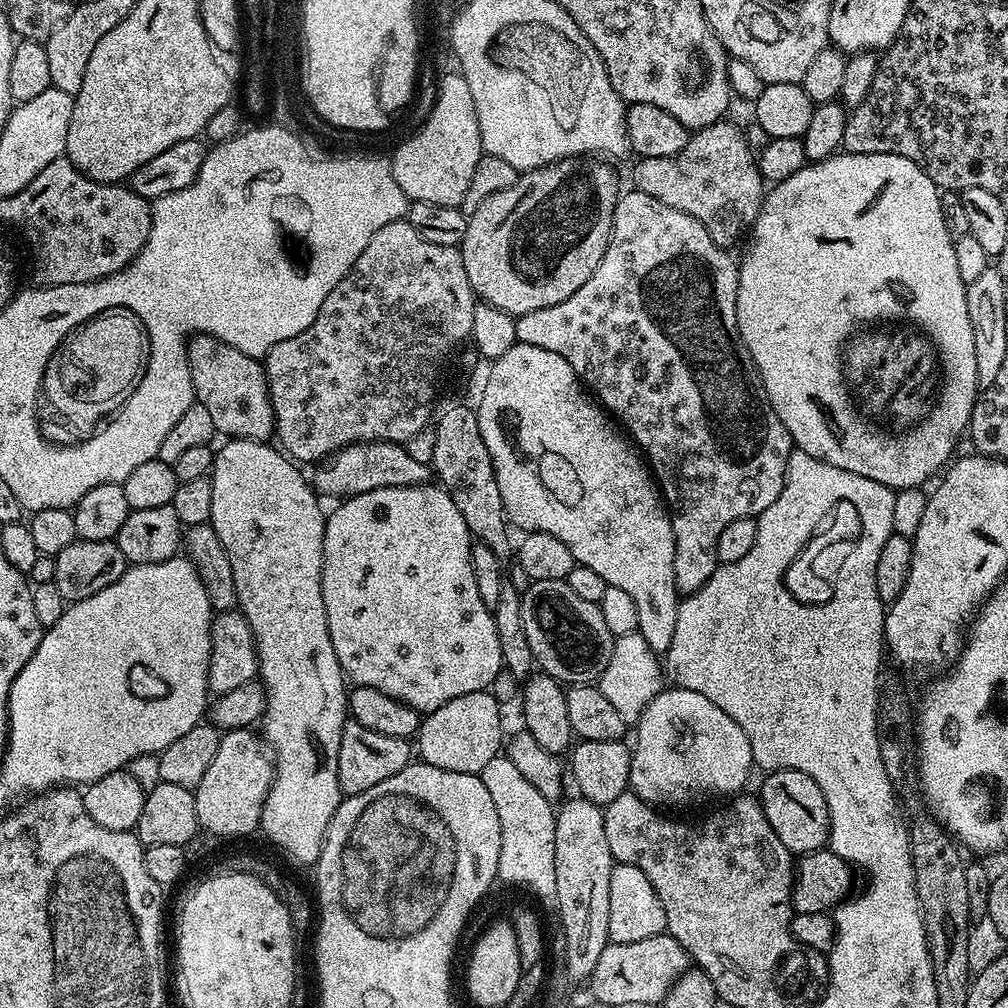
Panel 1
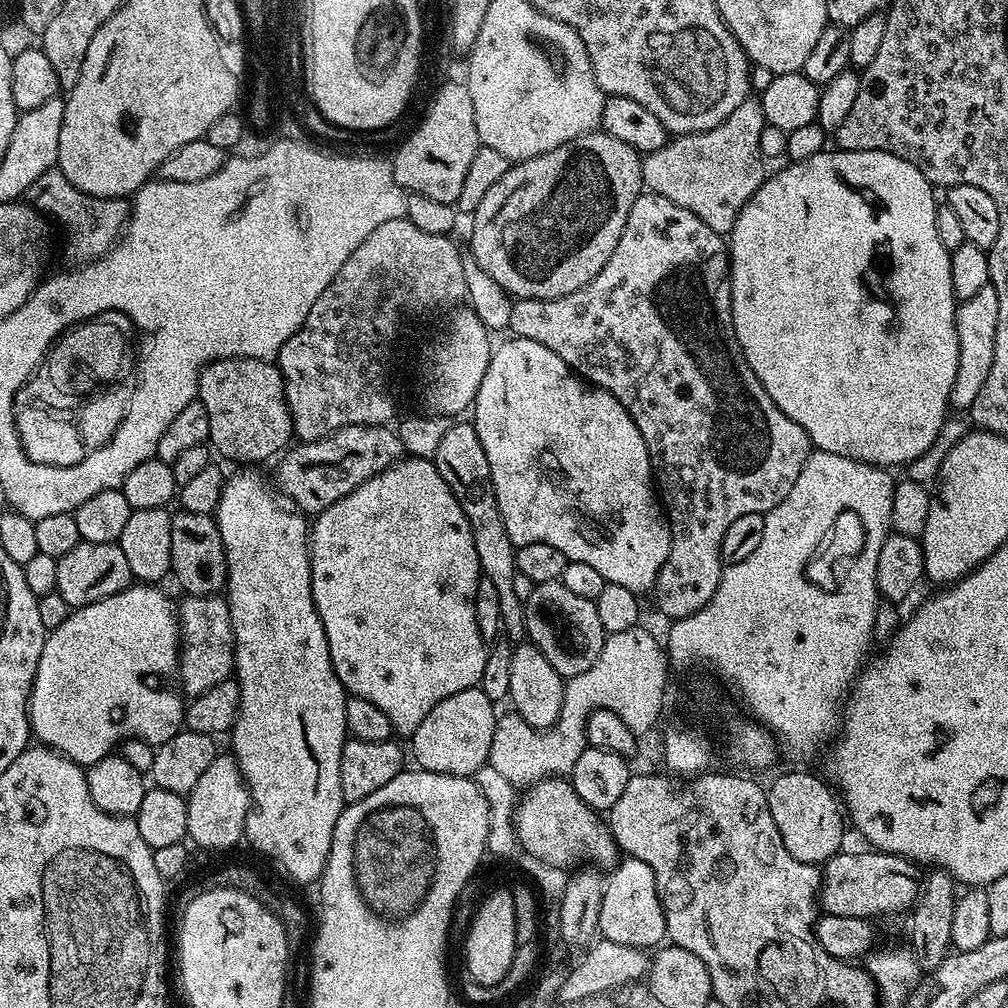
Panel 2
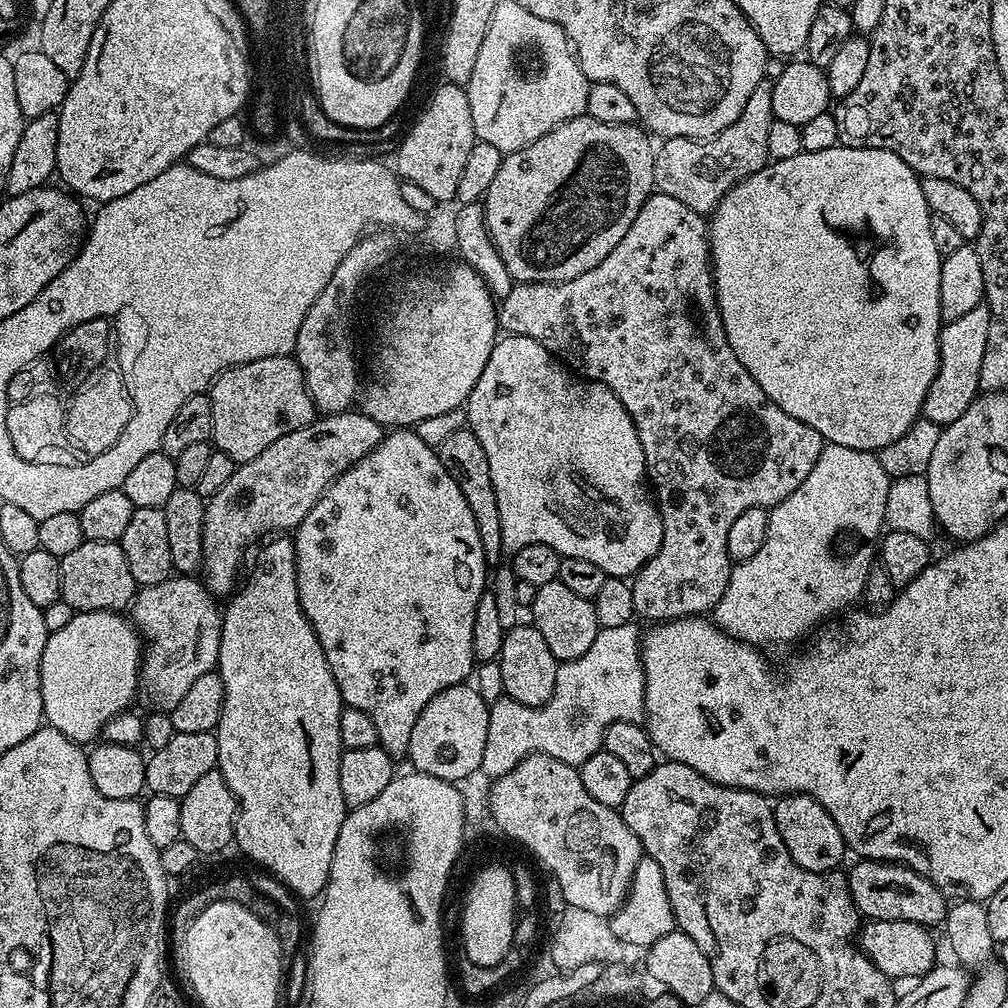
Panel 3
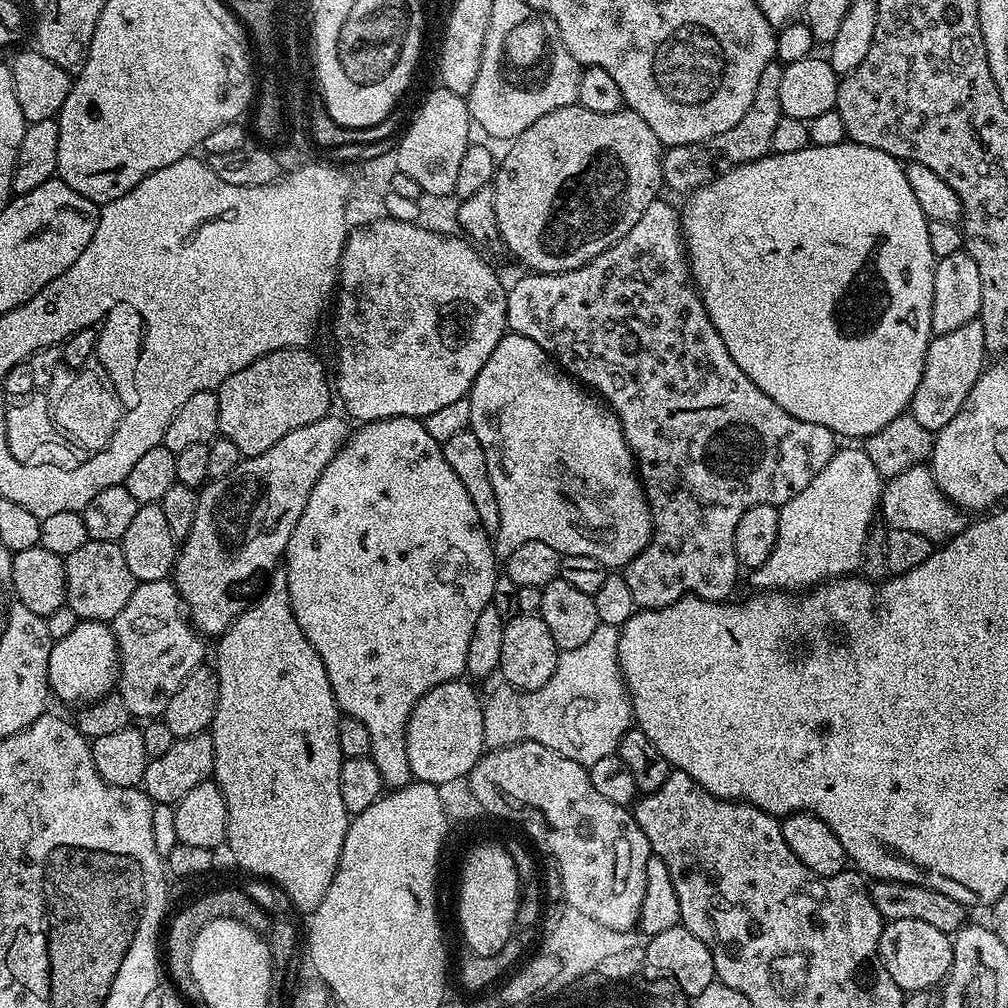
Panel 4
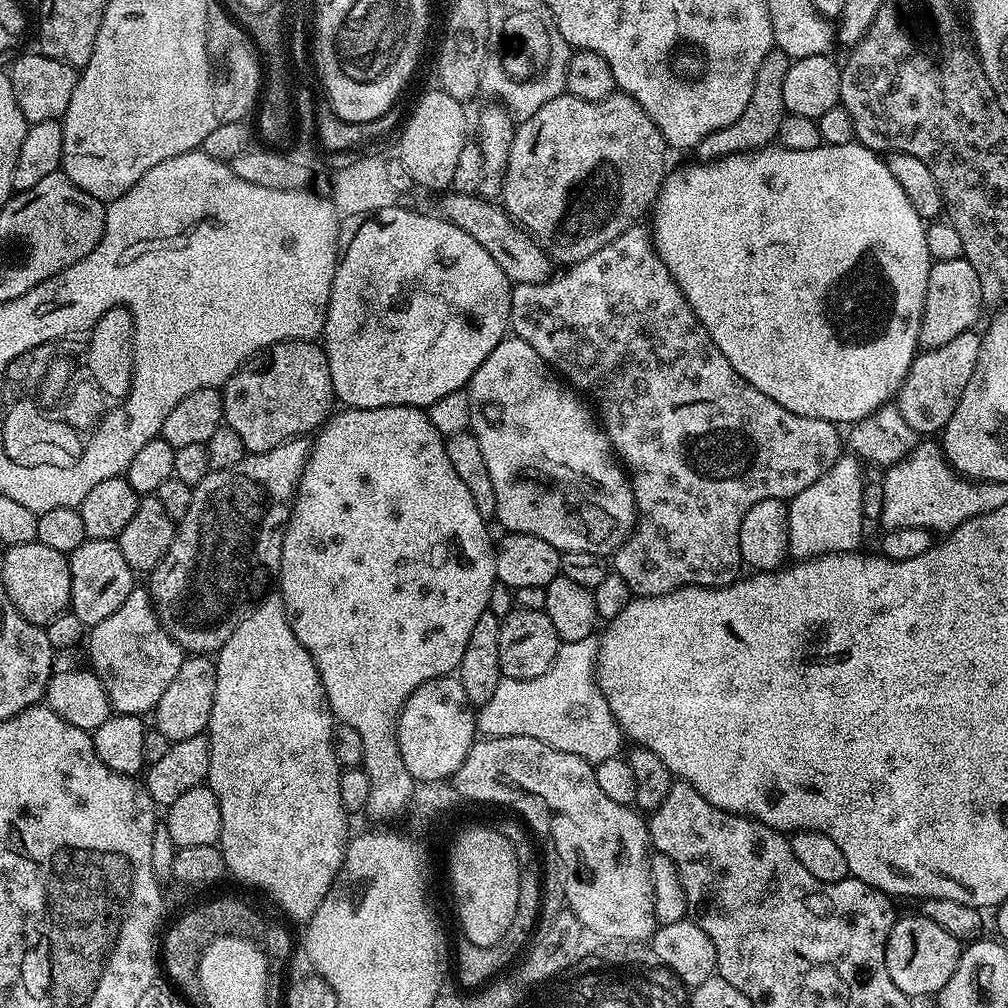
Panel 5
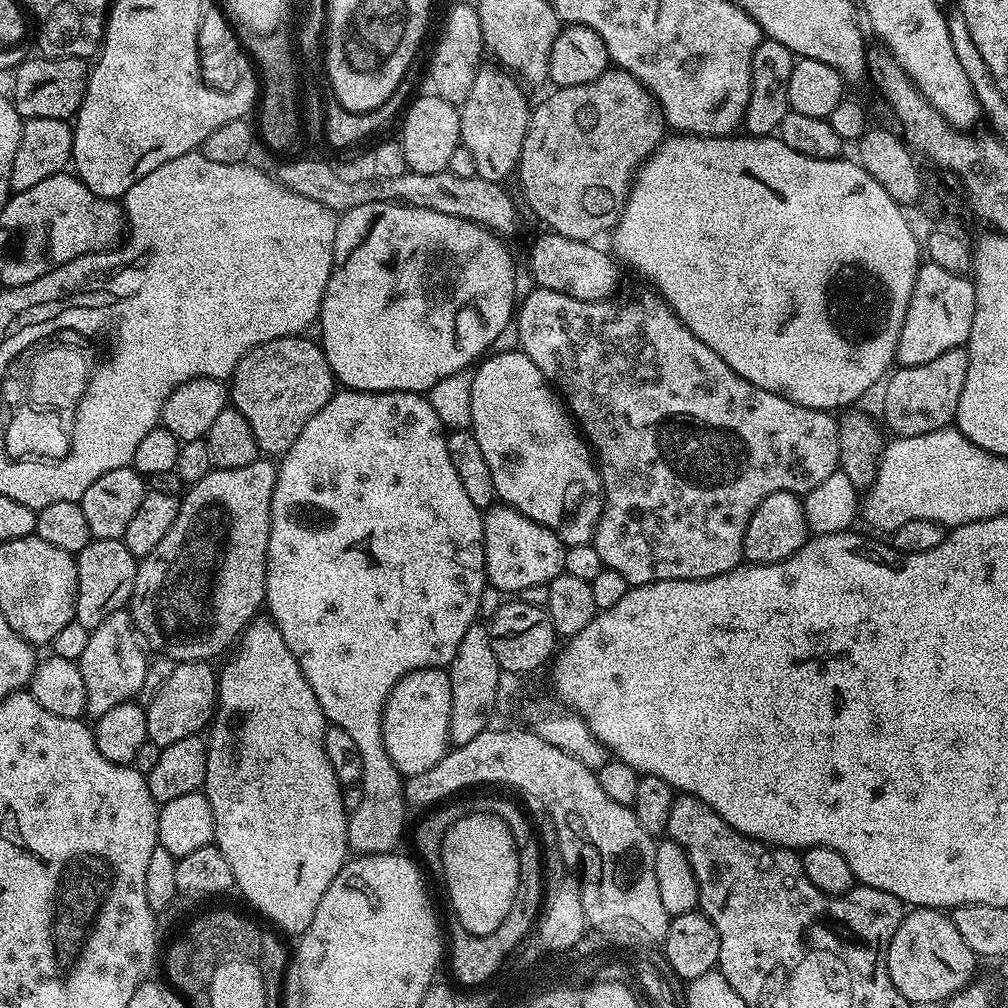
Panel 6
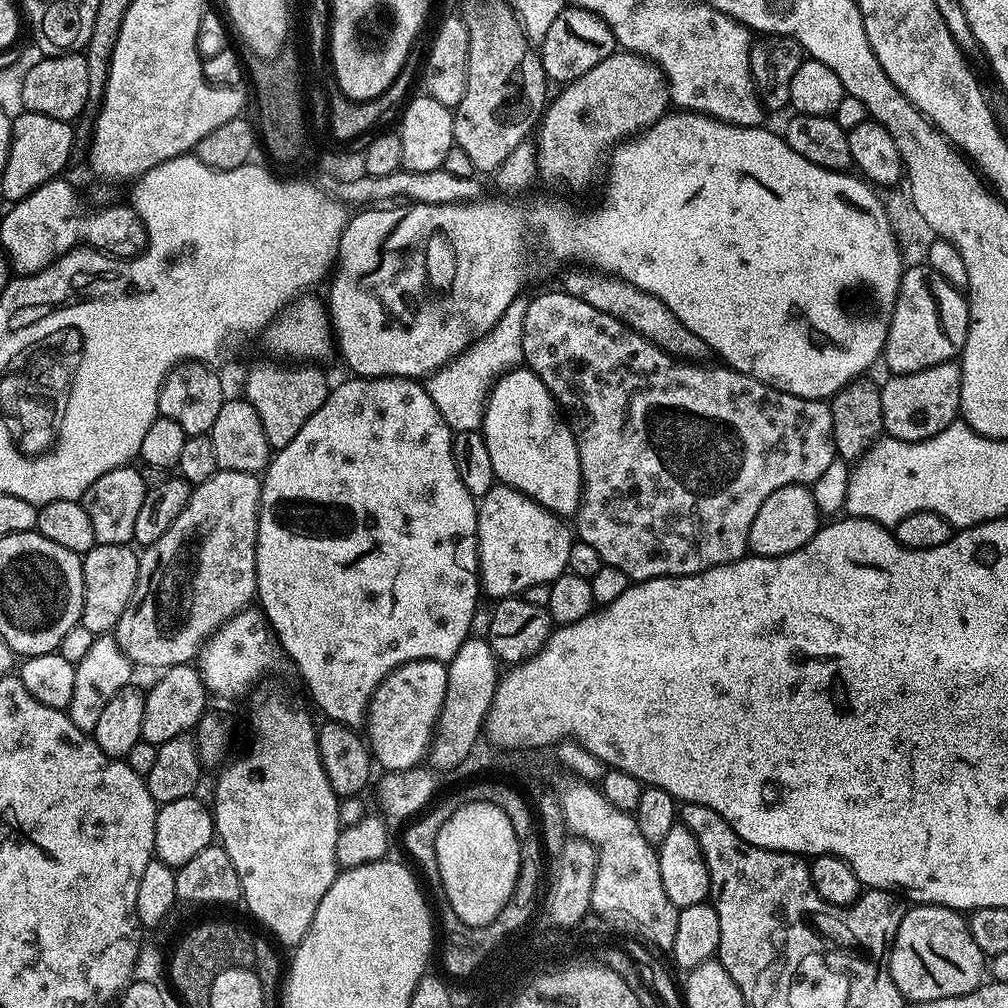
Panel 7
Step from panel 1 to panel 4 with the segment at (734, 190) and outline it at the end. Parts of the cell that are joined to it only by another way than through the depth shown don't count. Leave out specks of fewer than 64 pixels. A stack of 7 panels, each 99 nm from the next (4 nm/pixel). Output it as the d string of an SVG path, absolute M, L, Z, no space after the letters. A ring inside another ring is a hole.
M774 62L766 66L766 70L762 70L762 78L758 78L758 90L754 94L754 102L750 102L750 110L742 114L742 119L736 125L730 126L730 130L722 130L722 134L709 140L668 148L664 153L662 166L665 185L669 189L672 187L676 192L691 194L703 184L709 184L716 177L729 172L739 164L769 155L772 152L774 130L782 115L778 102L778 89L781 82L781 65Z

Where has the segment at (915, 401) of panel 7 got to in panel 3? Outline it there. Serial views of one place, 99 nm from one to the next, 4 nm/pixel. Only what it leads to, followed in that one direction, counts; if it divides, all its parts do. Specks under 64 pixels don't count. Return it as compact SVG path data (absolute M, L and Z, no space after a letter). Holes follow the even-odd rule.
M987 304L974 306L962 318L947 321L940 329L940 365L930 390L926 390L923 419L943 426L958 422L981 391L980 375L982 374L982 354L986 354L986 338L990 334L990 310Z

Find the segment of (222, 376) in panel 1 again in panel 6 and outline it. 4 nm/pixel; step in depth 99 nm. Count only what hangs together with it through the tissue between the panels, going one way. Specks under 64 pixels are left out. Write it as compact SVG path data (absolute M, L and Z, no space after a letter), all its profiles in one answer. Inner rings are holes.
M307 335L283 336L247 352L230 377L230 404L250 424L261 453L279 458L294 446L302 426L330 402L338 381L324 357L324 350Z

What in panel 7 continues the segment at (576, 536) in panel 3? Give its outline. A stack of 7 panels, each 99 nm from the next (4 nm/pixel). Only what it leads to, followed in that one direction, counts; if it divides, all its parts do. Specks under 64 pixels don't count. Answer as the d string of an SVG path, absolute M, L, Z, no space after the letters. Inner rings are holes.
M517 366L497 377L484 401L482 431L499 483L529 496L555 516L575 517L584 490L578 446L572 427L538 374Z

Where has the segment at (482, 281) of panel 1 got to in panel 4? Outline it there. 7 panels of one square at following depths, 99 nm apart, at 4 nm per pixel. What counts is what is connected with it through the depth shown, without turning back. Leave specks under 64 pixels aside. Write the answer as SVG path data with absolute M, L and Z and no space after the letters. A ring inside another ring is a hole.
M578 103L562 106L558 110L550 110L550 114L542 114L542 118L538 118L538 122L534 122L526 130L522 130L522 134L511 141L509 148L512 149L502 156L491 183L494 190L496 230L502 244L504 240L505 246L528 267L525 269L536 274L569 272L575 268L581 268L584 264L589 264L598 254L602 254L610 246L614 246L614 242L618 242L618 238L622 238L626 234L626 230L630 230L630 226L634 226L634 222L638 222L638 218L642 218L642 210L646 210L646 206L650 206L650 202L657 200L661 195L660 188L665 187L662 174L665 145L661 144L658 134L654 134L654 130L650 130L650 126L646 126L646 122L642 122L638 113L631 110L598 114L594 110L586 110Z

